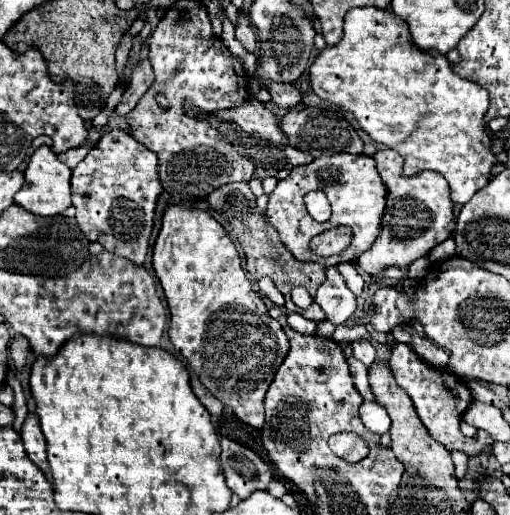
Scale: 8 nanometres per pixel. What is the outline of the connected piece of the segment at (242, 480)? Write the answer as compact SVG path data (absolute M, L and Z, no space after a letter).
M229 437L221 439L219 459L229 489L241 499L249 497L249 493L257 489L267 489L271 483L271 465L265 463L255 451L239 445L237 441L231 441Z

